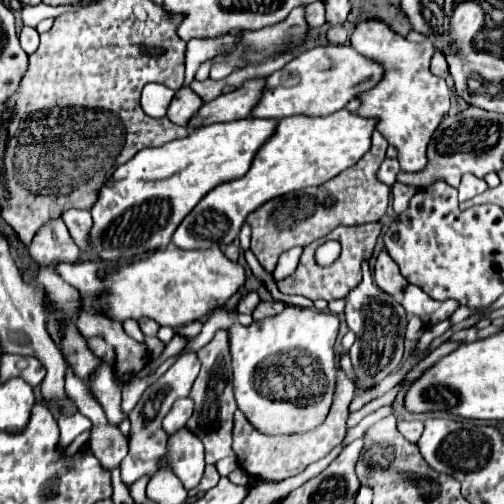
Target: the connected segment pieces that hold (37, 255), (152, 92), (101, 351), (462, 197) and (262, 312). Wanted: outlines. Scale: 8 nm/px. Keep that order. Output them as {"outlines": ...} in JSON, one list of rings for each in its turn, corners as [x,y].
{"outlines":[[[[63,219],[49,221],[45,227],[41,227],[41,231],[35,235],[33,243],[27,249],[29,249],[29,257],[39,267],[47,267],[49,261],[77,263],[79,259],[79,249],[75,241],[69,237]]],[[[149,83],[149,85],[145,85],[143,95],[141,95],[143,111],[149,117],[165,117],[173,97],[175,97],[173,89],[165,87],[165,85],[159,85],[159,83]]],[[[93,337],[93,339],[89,339],[88,346],[89,349],[101,359],[101,361],[113,365],[113,357],[115,357],[115,353],[113,353],[113,349],[109,349],[109,345],[105,345],[105,341],[101,341],[99,337]]],[[[463,175],[459,185],[459,201],[467,201],[487,189],[487,183],[475,175]]],[[[261,301],[261,303],[257,305],[257,309],[253,311],[253,319],[255,319],[255,321],[263,321],[263,319],[267,319],[267,317],[279,315],[283,309],[285,309],[285,305],[279,303],[279,301]]]]}

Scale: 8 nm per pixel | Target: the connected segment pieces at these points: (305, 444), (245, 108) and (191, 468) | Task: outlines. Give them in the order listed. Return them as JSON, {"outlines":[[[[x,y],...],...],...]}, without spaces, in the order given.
{"outlines":[[[[339,369],[337,373],[337,397],[333,401],[333,409],[329,411],[329,417],[323,425],[319,425],[315,431],[297,435],[297,437],[265,437],[263,433],[257,433],[253,425],[245,419],[241,411],[235,413],[235,427],[233,427],[233,451],[237,453],[241,469],[245,469],[253,477],[265,477],[273,481],[283,481],[287,477],[293,477],[301,473],[309,463],[315,463],[323,459],[333,447],[337,447],[345,437],[345,421],[347,421],[347,407],[355,395],[355,387],[351,385],[349,377],[343,375]]],[[[253,77],[253,79],[245,81],[241,87],[233,89],[231,93],[219,95],[215,101],[205,103],[199,109],[197,117],[193,117],[193,121],[189,121],[187,129],[197,129],[201,125],[249,117],[263,95],[263,89],[265,89],[265,77]]],[[[187,427],[169,437],[169,463],[173,465],[173,473],[181,479],[185,489],[199,485],[205,469],[203,443]]]]}

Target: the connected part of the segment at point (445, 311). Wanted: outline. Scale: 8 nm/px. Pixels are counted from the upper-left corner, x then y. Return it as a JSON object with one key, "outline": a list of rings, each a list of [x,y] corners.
{"outline":[[[407,285],[403,293],[401,305],[409,315],[417,315],[425,327],[441,323],[451,317],[451,313],[459,307],[455,301],[435,301],[415,285]]]}

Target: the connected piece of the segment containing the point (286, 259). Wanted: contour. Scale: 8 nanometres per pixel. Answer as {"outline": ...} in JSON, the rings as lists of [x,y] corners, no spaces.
{"outline":[[[293,247],[293,249],[289,249],[287,253],[283,253],[283,255],[279,257],[277,269],[273,271],[273,277],[275,277],[275,279],[283,279],[283,277],[287,277],[289,273],[293,273],[293,269],[297,269],[297,263],[299,263],[301,253],[303,253],[303,247]]]}

